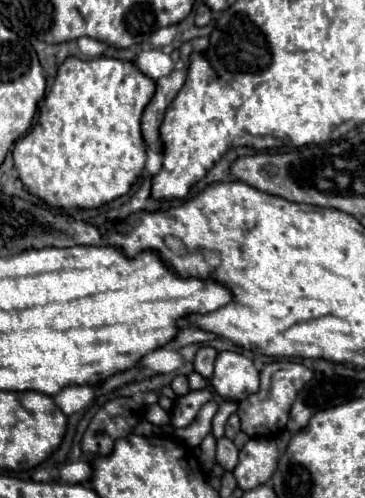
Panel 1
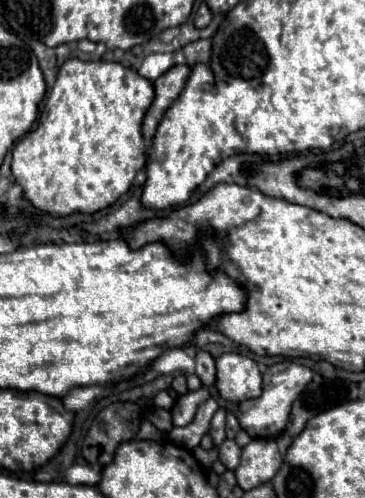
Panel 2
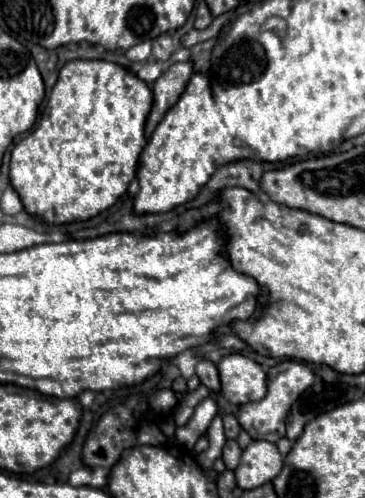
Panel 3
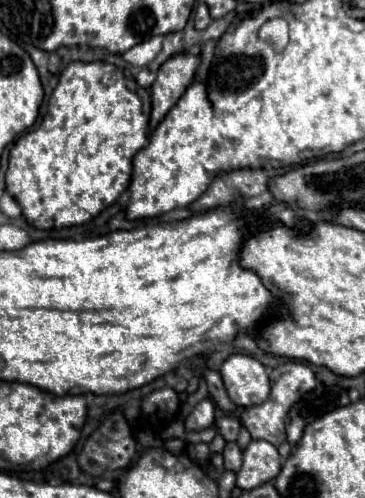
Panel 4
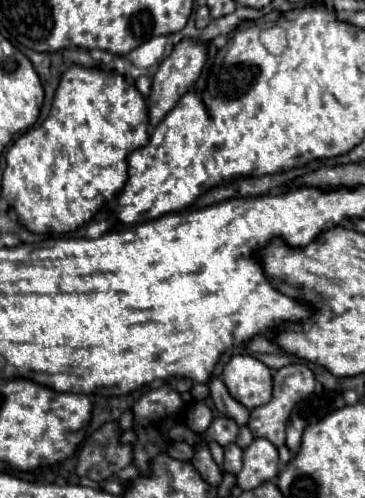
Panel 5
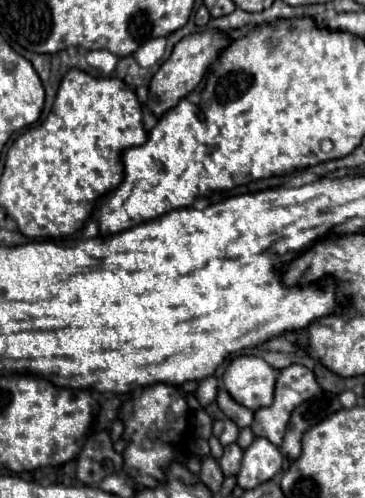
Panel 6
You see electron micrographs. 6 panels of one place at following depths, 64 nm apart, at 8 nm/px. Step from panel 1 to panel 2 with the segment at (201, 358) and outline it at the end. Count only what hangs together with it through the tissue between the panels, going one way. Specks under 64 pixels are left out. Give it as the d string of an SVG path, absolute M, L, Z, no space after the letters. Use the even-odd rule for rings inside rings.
M198 352L196 354L196 374L204 382L204 386L214 384L216 364L214 364L214 356L210 352Z

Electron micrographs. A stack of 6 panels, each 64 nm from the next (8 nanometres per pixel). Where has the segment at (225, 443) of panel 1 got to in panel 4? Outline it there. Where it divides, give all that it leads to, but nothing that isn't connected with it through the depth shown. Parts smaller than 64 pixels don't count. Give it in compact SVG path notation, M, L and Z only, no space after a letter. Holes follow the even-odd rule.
M236 442L226 444L222 456L224 456L224 466L226 466L226 470L232 470L232 472L238 472L238 470L240 470L240 464L242 464L242 450L238 448Z

